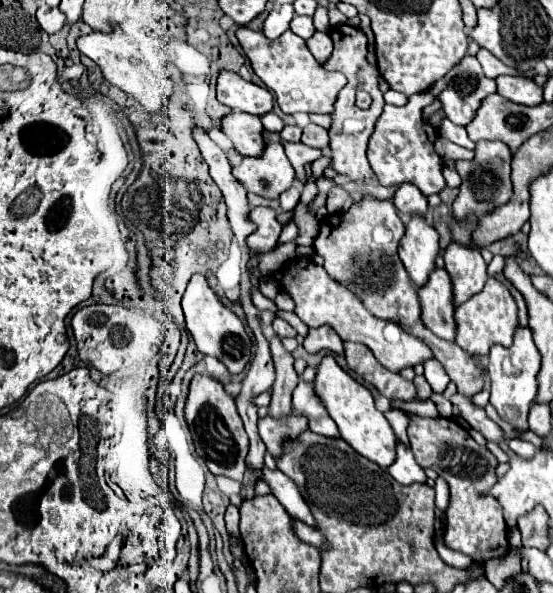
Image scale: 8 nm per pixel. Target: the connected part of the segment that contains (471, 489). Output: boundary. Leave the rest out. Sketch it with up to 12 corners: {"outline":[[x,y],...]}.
{"outline":[[410,416],[410,450],[450,484],[444,542],[508,552],[498,460],[448,418]]}

